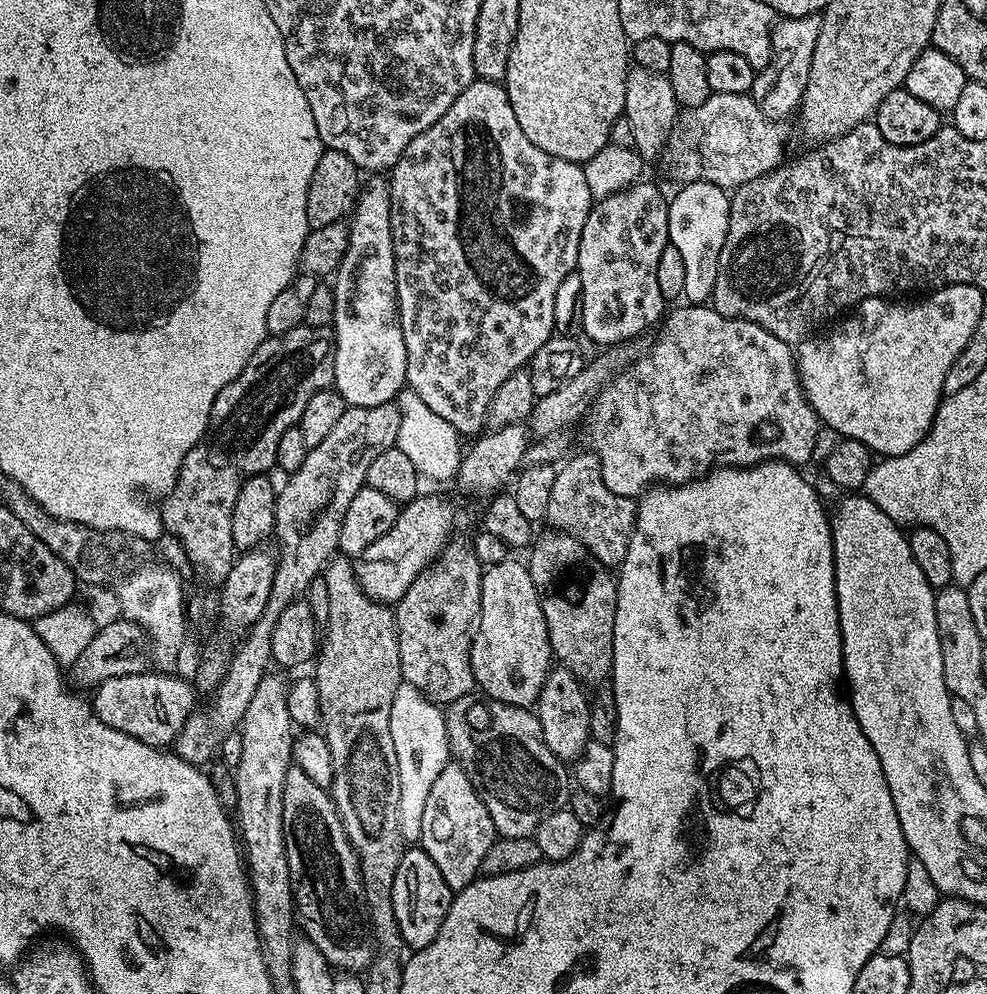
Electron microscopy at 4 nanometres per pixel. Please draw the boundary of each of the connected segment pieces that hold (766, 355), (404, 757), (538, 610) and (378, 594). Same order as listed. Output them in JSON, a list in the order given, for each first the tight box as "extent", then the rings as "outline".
[{"extent":[586,304,822,498],"outline":[[[688,304],[684,308],[676,308],[663,317],[659,325],[660,333],[652,344],[648,353],[637,355],[631,368],[611,380],[600,392],[600,397],[592,403],[592,410],[586,417],[588,424],[588,440],[591,451],[600,460],[602,482],[606,482],[609,490],[614,494],[622,494],[633,498],[639,497],[653,486],[671,486],[674,484],[688,484],[692,480],[699,480],[717,467],[747,468],[749,464],[762,464],[765,460],[785,460],[788,464],[804,466],[804,463],[816,452],[816,439],[822,433],[822,421],[816,411],[810,406],[806,394],[800,385],[800,373],[796,370],[796,357],[793,345],[782,342],[782,338],[774,338],[770,330],[758,326],[754,322],[726,318],[718,314],[716,309],[703,304]]]},{"extent":[390,683,450,842],"outline":[[[401,683],[394,694],[394,706],[390,706],[390,738],[394,742],[396,769],[400,775],[398,798],[398,830],[406,842],[419,841],[422,834],[422,814],[426,811],[426,798],[430,798],[430,786],[434,778],[450,763],[448,731],[441,705],[426,699],[418,689]]]},{"extent":[470,558,554,709],"outline":[[[509,558],[485,567],[480,617],[472,634],[470,666],[476,688],[491,700],[531,709],[542,694],[542,686],[554,667],[554,657],[540,595],[530,578],[527,563],[520,561],[519,564],[515,558]]]},{"extent":[355,494,456,605],"outline":[[[421,494],[403,505],[396,513],[394,526],[390,526],[382,538],[377,538],[371,546],[362,550],[360,556],[355,557],[356,578],[362,590],[380,604],[395,605],[406,594],[406,590],[410,590],[410,582],[414,582],[420,571],[428,567],[445,544],[449,543],[455,524],[456,512],[451,502],[440,496]]]}]

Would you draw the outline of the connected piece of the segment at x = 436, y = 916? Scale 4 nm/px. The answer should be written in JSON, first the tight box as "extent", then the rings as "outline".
{"extent":[392,846,453,949],"outline":[[[419,846],[409,847],[405,851],[404,857],[398,862],[398,870],[394,874],[394,890],[392,891],[394,918],[398,922],[400,937],[403,938],[409,949],[425,948],[430,946],[430,942],[434,942],[438,930],[442,930],[442,922],[450,910],[453,895],[452,888],[446,886],[446,878],[442,878],[438,866],[434,866],[434,858],[430,858],[430,854],[426,854]]]}

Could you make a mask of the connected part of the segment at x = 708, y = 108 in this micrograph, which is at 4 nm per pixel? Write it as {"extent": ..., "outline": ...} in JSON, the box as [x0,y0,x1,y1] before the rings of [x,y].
{"extent":[662,92,788,190],"outline":[[[713,92],[702,106],[685,108],[677,115],[662,161],[681,185],[709,180],[722,189],[735,190],[780,167],[788,144],[788,126],[783,120],[766,118],[751,95]]]}

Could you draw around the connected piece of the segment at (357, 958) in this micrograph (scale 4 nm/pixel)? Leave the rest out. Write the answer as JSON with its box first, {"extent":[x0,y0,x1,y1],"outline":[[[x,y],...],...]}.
{"extent":[284,767,374,974],"outline":[[[291,767],[286,774],[284,787],[284,841],[286,862],[290,862],[290,882],[294,912],[304,923],[306,939],[314,942],[318,950],[328,959],[333,969],[344,974],[360,974],[372,965],[374,941],[372,926],[368,923],[368,903],[360,873],[360,859],[344,833],[344,827],[332,801],[329,789],[318,786],[298,767]]]}

